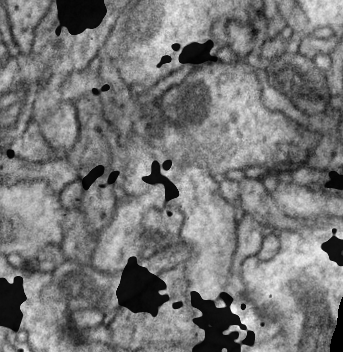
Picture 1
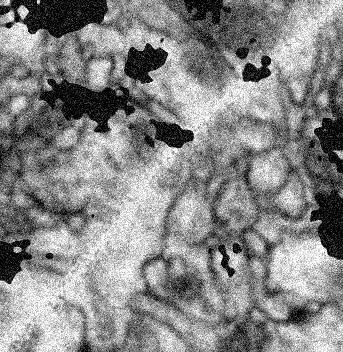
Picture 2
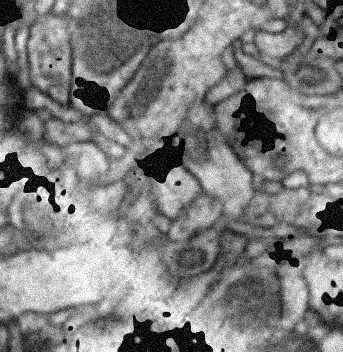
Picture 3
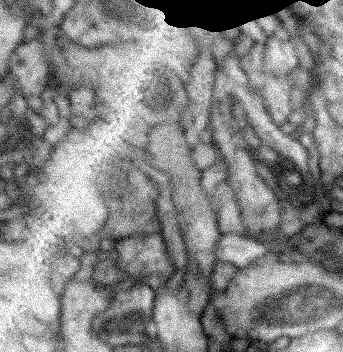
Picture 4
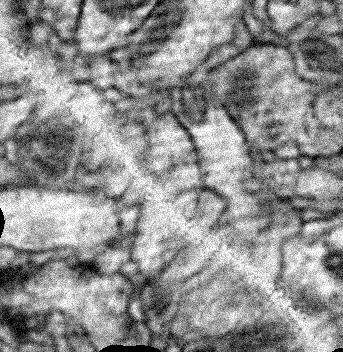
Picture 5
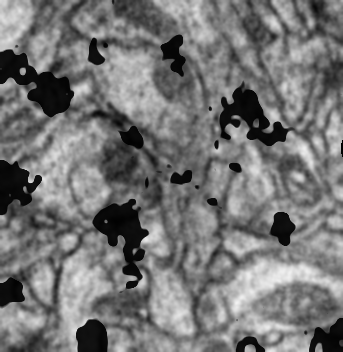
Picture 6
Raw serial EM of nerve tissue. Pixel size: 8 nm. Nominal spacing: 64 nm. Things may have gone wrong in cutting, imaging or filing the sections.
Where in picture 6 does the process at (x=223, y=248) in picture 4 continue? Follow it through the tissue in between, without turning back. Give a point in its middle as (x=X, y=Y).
(x=239, y=243)

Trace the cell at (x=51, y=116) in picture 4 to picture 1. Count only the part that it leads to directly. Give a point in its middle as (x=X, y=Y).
(x=274, y=48)

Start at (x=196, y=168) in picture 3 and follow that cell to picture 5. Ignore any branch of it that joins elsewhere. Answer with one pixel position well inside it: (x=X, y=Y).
(x=222, y=150)

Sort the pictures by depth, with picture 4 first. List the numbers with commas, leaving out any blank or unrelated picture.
4, 6, 1, 2, 5, 3

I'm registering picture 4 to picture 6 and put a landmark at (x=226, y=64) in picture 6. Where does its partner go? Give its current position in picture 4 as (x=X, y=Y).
(x=209, y=73)

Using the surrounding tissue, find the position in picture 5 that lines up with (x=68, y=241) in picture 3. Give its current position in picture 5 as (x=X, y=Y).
(x=57, y=185)

